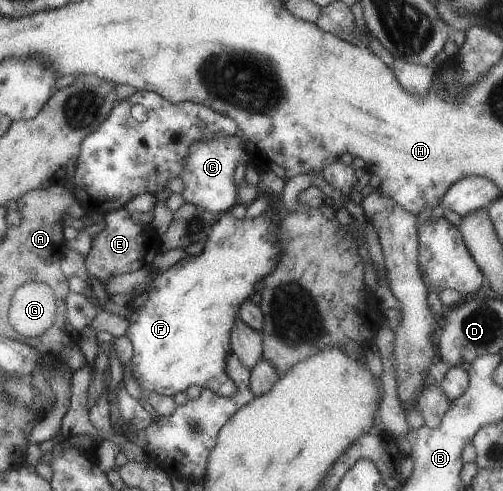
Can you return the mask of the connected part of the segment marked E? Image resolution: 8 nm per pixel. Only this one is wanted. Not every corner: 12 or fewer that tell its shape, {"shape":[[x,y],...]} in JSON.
{"shape":[[123,207],[84,255],[86,273],[112,276],[153,267],[163,250],[155,226]]}

